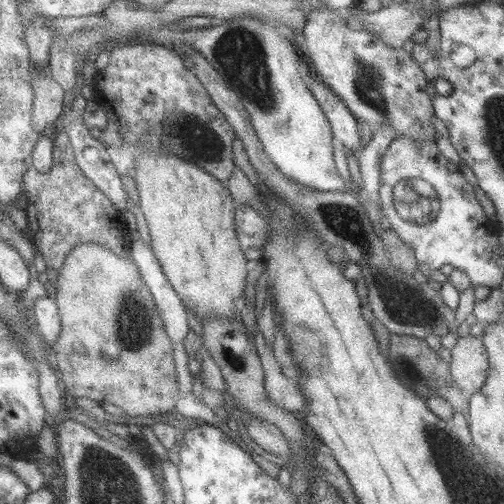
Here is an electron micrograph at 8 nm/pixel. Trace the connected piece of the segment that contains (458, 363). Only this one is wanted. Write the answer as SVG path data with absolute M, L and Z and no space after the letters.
M471 335L460 337L451 352L451 375L461 390L467 390L472 396L484 386L489 371L484 344L480 338Z

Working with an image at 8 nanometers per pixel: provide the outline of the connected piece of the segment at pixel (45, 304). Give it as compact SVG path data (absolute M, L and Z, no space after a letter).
M40 297L33 312L36 314L34 322L37 331L50 347L56 346L65 327L57 300L54 297Z

